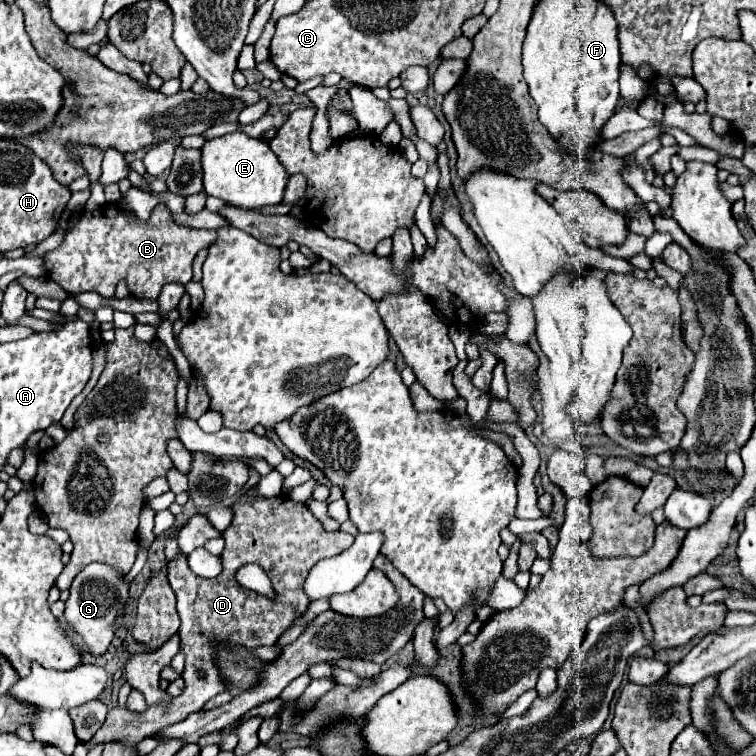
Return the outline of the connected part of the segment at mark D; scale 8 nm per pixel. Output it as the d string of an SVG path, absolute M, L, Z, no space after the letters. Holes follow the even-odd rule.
M248 494L240 496L234 504L234 520L224 530L226 548L222 552L222 574L208 580L196 576L186 562L186 556L180 554L178 560L168 564L168 580L176 594L180 624L180 650L186 654L184 666L184 692L172 700L170 706L148 706L144 714L132 714L128 710L112 708L106 716L102 728L94 734L90 744L108 744L110 740L120 740L120 744L136 746L142 738L166 728L174 722L182 722L186 716L198 712L210 698L226 690L222 680L216 646L244 646L248 650L258 646L274 646L286 628L300 618L308 604L312 602L304 592L304 580L310 568L328 556L336 556L350 548L354 538L346 532L326 532L322 524L312 516L306 504L286 500L286 496L248 500ZM244 564L258 564L266 570L268 578L274 584L278 594L276 600L262 598L254 592L244 590L234 582L234 574Z

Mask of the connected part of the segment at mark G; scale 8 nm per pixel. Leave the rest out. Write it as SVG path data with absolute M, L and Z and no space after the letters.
M88 564L72 582L70 598L66 600L66 622L84 638L90 648L90 654L100 656L108 650L114 632L116 632L116 616L124 610L128 602L128 588L124 574L110 568L108 564Z

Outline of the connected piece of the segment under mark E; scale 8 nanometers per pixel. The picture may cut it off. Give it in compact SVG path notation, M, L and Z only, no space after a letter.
M240 130L208 140L202 146L202 168L204 168L204 192L208 196L216 196L230 206L248 210L282 204L284 190L290 178L266 142L250 138Z

